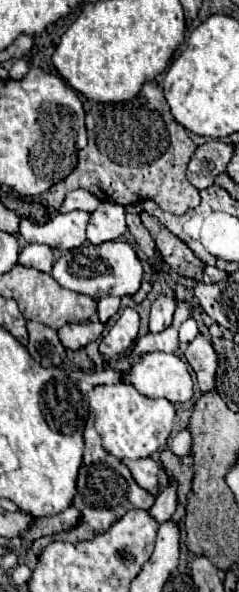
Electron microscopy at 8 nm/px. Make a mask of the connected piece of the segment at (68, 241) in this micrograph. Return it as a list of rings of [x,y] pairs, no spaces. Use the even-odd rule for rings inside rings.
[[[71,211],[69,215],[55,215],[45,225],[35,225],[29,219],[21,219],[19,233],[27,243],[45,243],[55,249],[75,249],[85,241],[85,229],[89,213]]]

